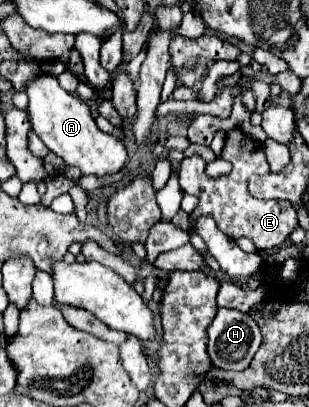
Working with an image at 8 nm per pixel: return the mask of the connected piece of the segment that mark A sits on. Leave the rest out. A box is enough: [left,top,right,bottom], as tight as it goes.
[26,74,126,178]

